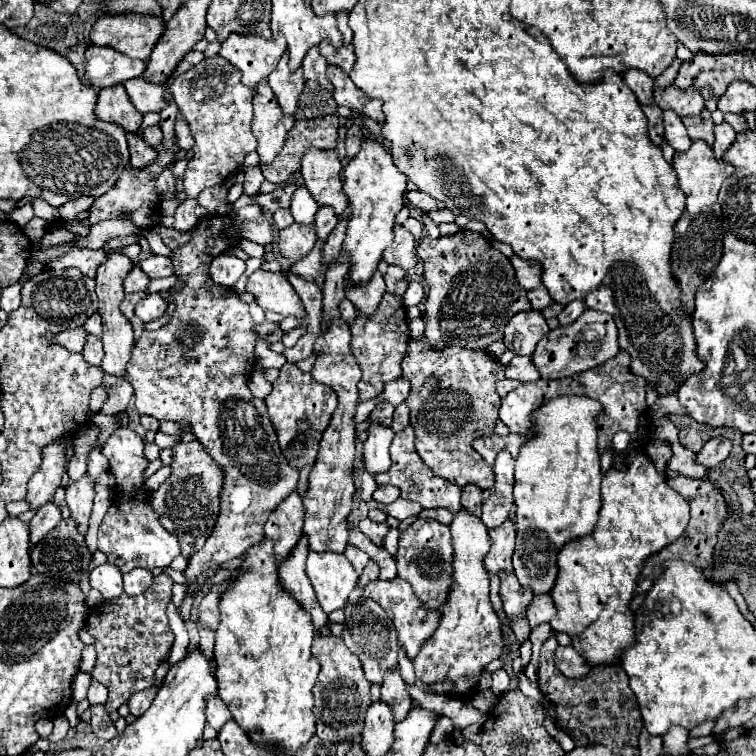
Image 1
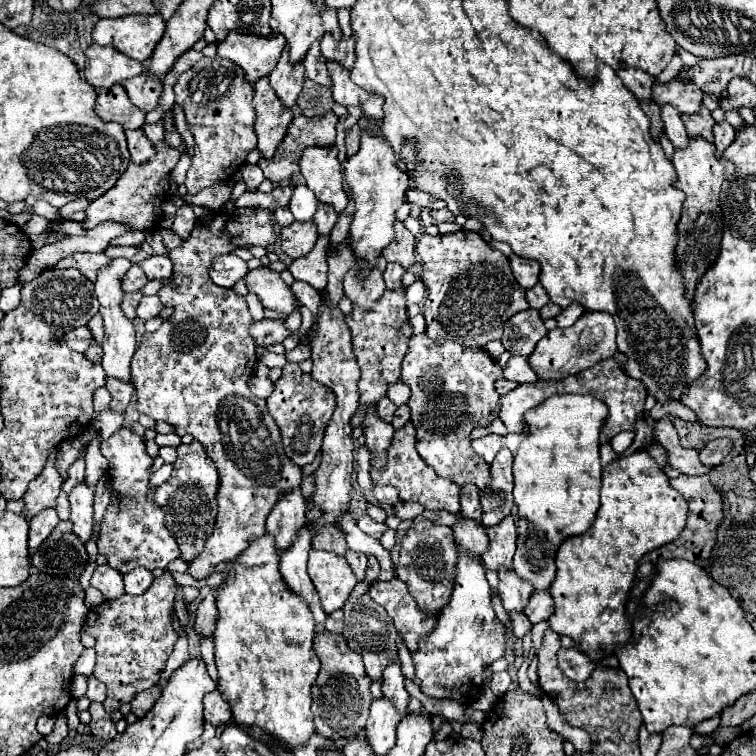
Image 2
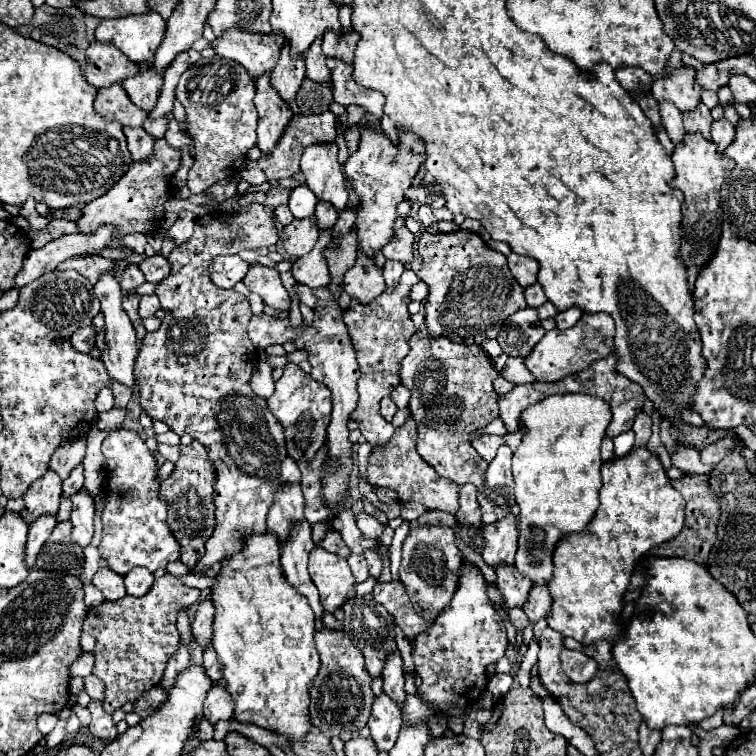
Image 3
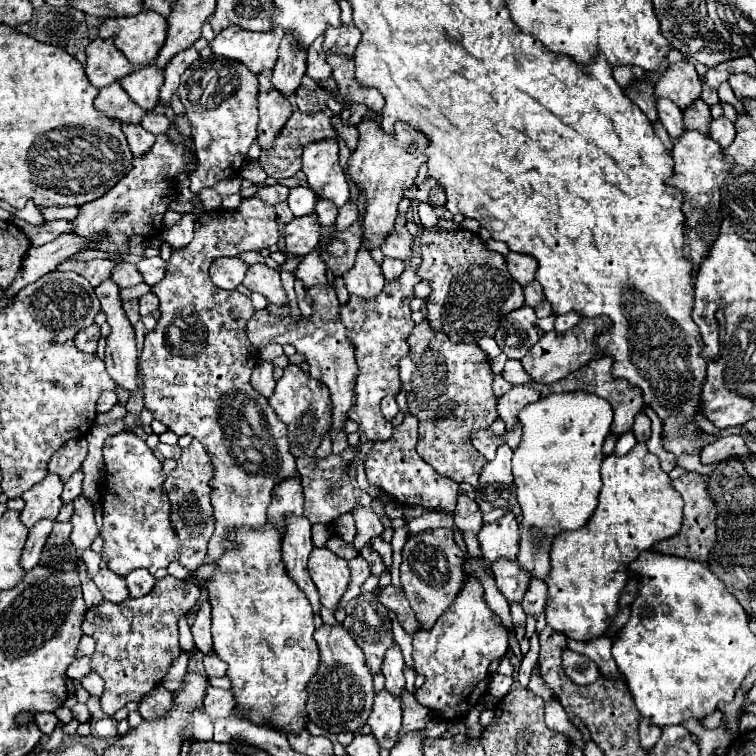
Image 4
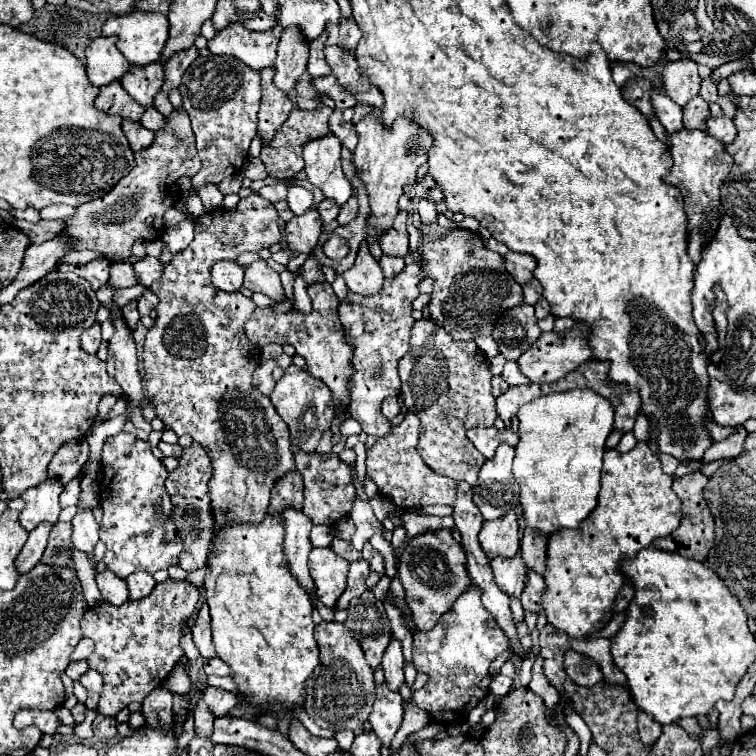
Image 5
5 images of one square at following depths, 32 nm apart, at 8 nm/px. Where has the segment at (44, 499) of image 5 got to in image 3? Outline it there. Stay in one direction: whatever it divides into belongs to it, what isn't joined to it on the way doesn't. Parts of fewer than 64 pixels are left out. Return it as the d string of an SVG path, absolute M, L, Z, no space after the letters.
M48 468L46 474L36 480L36 484L30 484L28 492L24 492L24 502L26 508L22 510L22 518L26 522L32 522L40 514L46 512L56 512L60 504L60 494L62 494L62 478Z

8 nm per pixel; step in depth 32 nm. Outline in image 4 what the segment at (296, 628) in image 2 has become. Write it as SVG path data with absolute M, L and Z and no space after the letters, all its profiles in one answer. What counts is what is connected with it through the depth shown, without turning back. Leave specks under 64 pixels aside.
M266 524L260 530L254 528L238 528L230 536L238 548L224 552L216 560L216 572L208 578L208 596L212 604L212 636L214 636L214 652L228 664L226 676L232 684L232 694L236 700L236 708L242 718L252 720L254 724L262 724L284 732L304 732L308 728L306 702L308 692L306 684L320 664L318 648L312 638L314 634L314 612L310 608L308 598L300 588L288 578L282 566L280 532Z

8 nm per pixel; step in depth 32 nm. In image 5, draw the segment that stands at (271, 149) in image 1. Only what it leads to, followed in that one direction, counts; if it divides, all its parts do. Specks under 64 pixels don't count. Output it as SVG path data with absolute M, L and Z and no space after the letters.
M264 68L260 72L262 100L260 100L260 112L258 112L258 136L262 138L264 144L272 140L274 132L278 132L278 128L292 112L290 98L274 86L272 76L274 76L274 68Z

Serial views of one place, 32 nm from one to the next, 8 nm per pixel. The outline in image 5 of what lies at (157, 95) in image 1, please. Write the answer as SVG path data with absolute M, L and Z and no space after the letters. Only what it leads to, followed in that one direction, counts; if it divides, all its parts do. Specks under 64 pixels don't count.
M146 64L146 66L132 66L128 74L122 76L122 88L144 108L154 106L154 96L160 92L164 82L162 64Z

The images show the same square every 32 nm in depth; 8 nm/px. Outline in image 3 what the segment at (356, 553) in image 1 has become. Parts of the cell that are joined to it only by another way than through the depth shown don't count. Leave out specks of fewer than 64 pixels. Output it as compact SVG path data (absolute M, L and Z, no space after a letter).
M350 554L348 564L352 568L352 574L354 574L356 582L364 582L368 578L368 564L366 564L364 554Z

